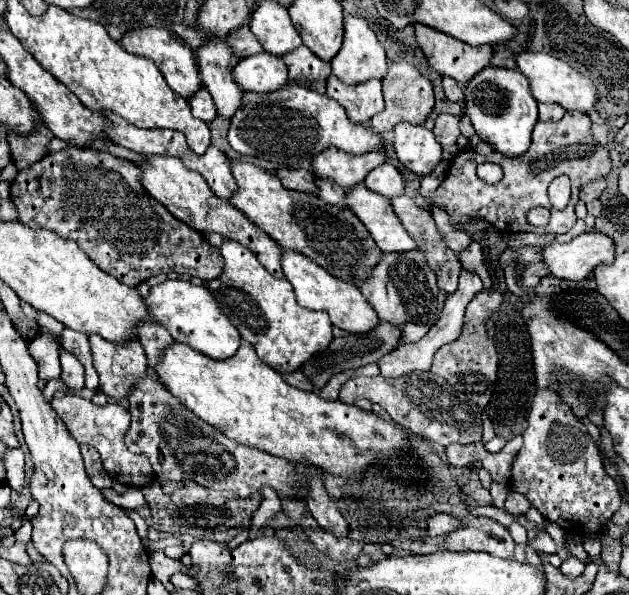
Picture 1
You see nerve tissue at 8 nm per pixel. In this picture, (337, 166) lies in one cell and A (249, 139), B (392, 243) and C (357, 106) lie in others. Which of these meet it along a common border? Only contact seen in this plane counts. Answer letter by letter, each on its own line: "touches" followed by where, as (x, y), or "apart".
A: touches (346, 151)
B: touches (354, 185)
C: apart

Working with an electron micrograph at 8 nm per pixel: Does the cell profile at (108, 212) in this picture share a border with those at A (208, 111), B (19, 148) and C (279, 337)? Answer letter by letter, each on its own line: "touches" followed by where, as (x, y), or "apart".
A: apart
B: touches (33, 163)
C: touches (223, 265)

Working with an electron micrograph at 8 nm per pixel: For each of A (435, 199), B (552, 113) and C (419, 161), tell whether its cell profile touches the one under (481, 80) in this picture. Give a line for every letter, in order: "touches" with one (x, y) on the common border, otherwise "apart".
A: touches (524, 151)
B: touches (538, 112)
C: apart

